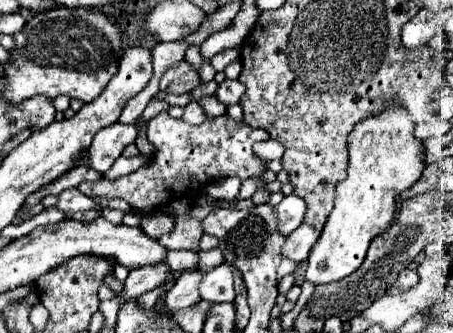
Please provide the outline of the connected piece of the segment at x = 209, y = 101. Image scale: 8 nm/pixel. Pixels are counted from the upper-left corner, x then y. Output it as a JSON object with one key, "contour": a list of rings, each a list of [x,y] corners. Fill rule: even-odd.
{"contour":[[[206,96],[206,98],[198,100],[198,104],[204,106],[204,112],[206,112],[208,118],[216,118],[216,116],[226,114],[226,108],[224,108],[224,106],[214,98],[214,96]]]}

